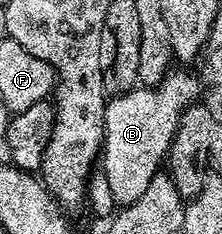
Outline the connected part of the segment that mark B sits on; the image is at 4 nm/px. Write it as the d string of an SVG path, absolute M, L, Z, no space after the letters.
M171 70L154 88L137 86L122 96L111 96L106 102L106 140L102 143L100 172L106 176L115 205L125 206L136 202L144 190L148 190L148 182L163 167L167 159L170 143L178 129L178 118L187 107L199 99L198 80L190 72Z

